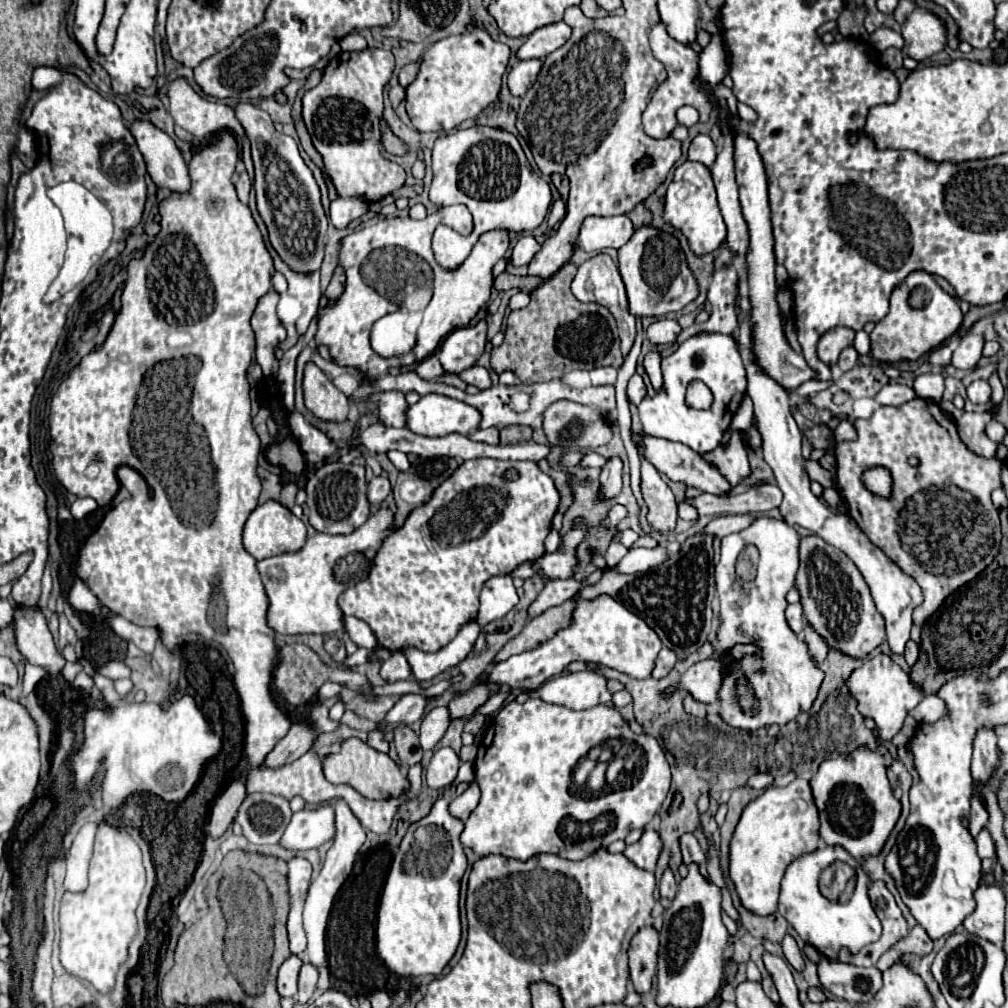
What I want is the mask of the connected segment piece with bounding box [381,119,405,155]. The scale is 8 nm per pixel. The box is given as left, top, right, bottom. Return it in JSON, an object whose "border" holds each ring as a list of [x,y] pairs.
{"border":[[[381,119],[381,143],[383,143],[385,151],[387,151],[387,153],[393,153],[393,155],[403,155],[403,151],[405,151],[403,141],[397,139],[397,137],[391,133],[391,129],[389,129],[389,125],[387,125],[385,119]]]}

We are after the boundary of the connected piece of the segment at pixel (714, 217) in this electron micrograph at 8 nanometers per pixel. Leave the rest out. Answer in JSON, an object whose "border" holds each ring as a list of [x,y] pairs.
{"border":[[[685,161],[681,167],[677,167],[673,183],[669,185],[669,191],[667,191],[665,219],[673,227],[681,229],[687,235],[689,247],[697,255],[715,251],[717,245],[725,239],[725,235],[727,235],[725,223],[723,223],[721,211],[717,207],[717,195],[715,195],[711,173],[709,173],[709,169],[705,165],[693,163],[693,161]]]}

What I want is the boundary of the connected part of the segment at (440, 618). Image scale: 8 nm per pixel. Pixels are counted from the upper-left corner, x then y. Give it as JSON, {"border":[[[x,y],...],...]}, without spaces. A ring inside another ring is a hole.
{"border":[[[471,459],[471,461],[463,461],[457,471],[445,479],[435,491],[433,491],[433,497],[429,503],[413,509],[407,517],[407,521],[403,523],[401,529],[393,531],[385,541],[383,545],[379,547],[377,555],[373,557],[373,563],[371,563],[371,569],[369,569],[369,575],[359,581],[357,585],[353,585],[351,589],[347,589],[341,597],[339,597],[339,607],[345,615],[353,615],[361,621],[365,621],[371,631],[375,633],[377,637],[377,645],[383,647],[383,649],[389,649],[389,651],[405,651],[409,647],[417,647],[421,651],[427,651],[427,653],[435,653],[439,649],[443,649],[447,643],[453,641],[453,637],[459,633],[459,629],[473,621],[477,617],[477,609],[479,609],[479,593],[481,593],[481,587],[483,583],[493,577],[493,575],[509,575],[513,573],[521,563],[525,561],[533,561],[537,557],[541,557],[545,553],[545,547],[543,547],[543,541],[551,529],[551,519],[557,511],[557,505],[559,505],[559,493],[553,485],[553,479],[549,475],[545,475],[543,471],[539,471],[537,463],[535,461],[495,461],[495,459]],[[509,467],[515,467],[519,471],[519,479],[517,481],[503,481],[503,471],[509,469]]]}

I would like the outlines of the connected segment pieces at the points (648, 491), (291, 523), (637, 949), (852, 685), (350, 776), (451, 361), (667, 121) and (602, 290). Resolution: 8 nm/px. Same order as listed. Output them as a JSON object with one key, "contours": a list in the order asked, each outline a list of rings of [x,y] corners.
{"contours":[[[[639,451],[639,457],[641,457],[641,487],[643,487],[643,499],[649,507],[649,513],[647,513],[647,519],[651,523],[651,527],[659,533],[671,533],[675,529],[675,521],[677,521],[677,503],[675,503],[675,495],[673,491],[667,487],[667,483],[659,477],[659,471],[651,465],[651,463],[645,463],[641,451]]],[[[265,501],[263,505],[257,505],[247,523],[245,523],[245,531],[243,531],[243,545],[247,549],[247,553],[251,553],[255,559],[265,559],[265,557],[273,557],[273,555],[281,555],[281,553],[293,553],[299,551],[303,547],[307,539],[307,529],[305,523],[295,517],[287,507],[283,507],[279,501]]],[[[643,927],[635,933],[629,945],[629,975],[633,989],[643,995],[651,989],[657,973],[657,949],[659,935],[653,927]]],[[[879,653],[871,659],[867,659],[861,667],[857,667],[849,679],[845,681],[845,687],[849,691],[849,695],[857,701],[857,709],[863,717],[869,717],[875,721],[877,725],[877,731],[879,731],[879,737],[883,741],[891,741],[901,725],[903,725],[903,719],[907,717],[909,709],[913,709],[921,699],[923,699],[923,693],[921,689],[917,689],[915,685],[911,685],[909,681],[909,675],[903,673],[893,661],[889,655],[885,653]]],[[[355,737],[345,739],[339,745],[339,751],[329,753],[329,755],[323,757],[323,773],[325,773],[329,783],[333,783],[333,785],[341,785],[341,783],[351,785],[353,789],[357,789],[367,799],[395,797],[395,795],[401,795],[409,787],[407,777],[403,775],[399,765],[387,753],[379,753],[379,751],[371,749],[365,741],[355,739]]],[[[481,319],[475,327],[463,327],[449,333],[439,349],[439,359],[445,373],[461,373],[477,363],[487,343],[487,321]]],[[[657,23],[651,33],[649,33],[649,45],[651,45],[651,51],[653,55],[665,65],[669,77],[665,83],[661,83],[651,99],[651,103],[647,105],[647,111],[643,115],[643,129],[649,137],[655,137],[655,139],[661,139],[661,137],[667,137],[671,135],[671,131],[675,129],[677,125],[677,117],[675,117],[675,111],[683,105],[691,105],[699,111],[699,121],[707,121],[709,115],[711,115],[711,103],[707,99],[705,93],[699,91],[699,87],[695,85],[695,77],[697,77],[697,67],[699,67],[699,55],[691,49],[691,47],[685,47],[673,39],[669,39],[663,23]]],[[[599,253],[595,257],[591,257],[589,261],[585,261],[583,265],[579,265],[577,275],[573,279],[573,295],[581,301],[581,303],[599,303],[603,307],[607,307],[617,325],[619,325],[619,337],[621,337],[621,349],[623,355],[627,357],[633,339],[635,339],[635,317],[629,313],[629,301],[627,301],[627,293],[625,293],[625,283],[619,277],[619,269],[613,263],[613,259],[607,253]]]]}

